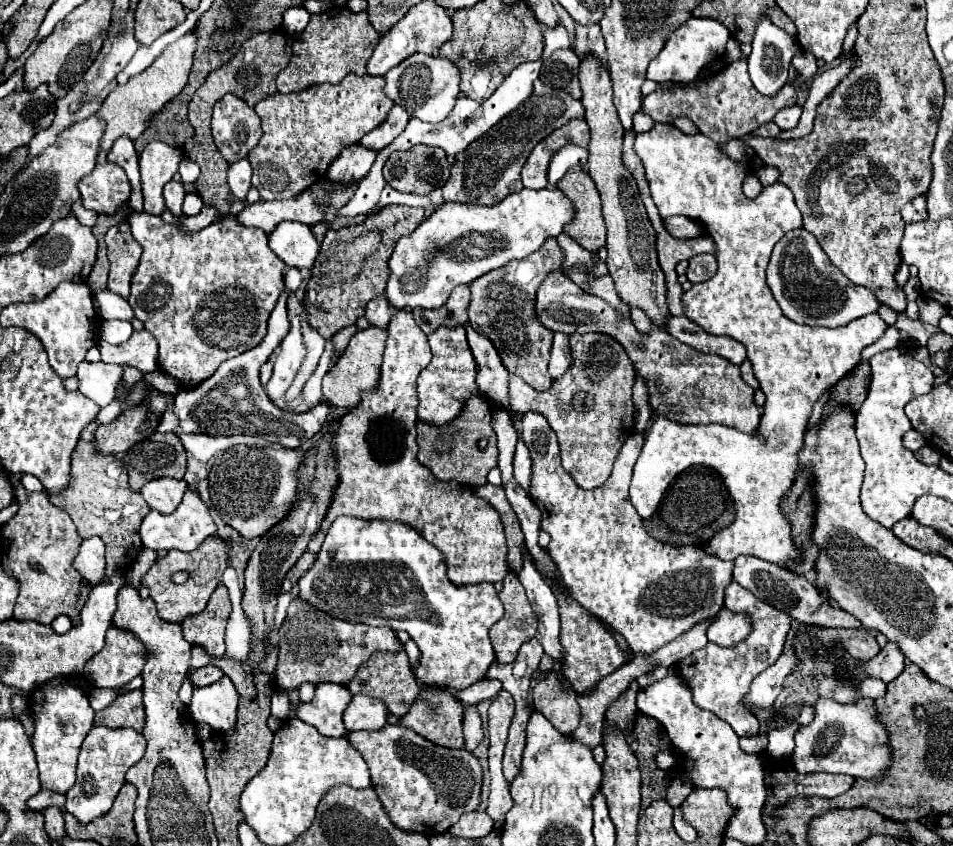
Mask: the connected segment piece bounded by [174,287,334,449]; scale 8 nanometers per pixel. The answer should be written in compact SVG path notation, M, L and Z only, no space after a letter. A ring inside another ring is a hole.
M284 287L282 295L276 301L276 307L268 319L268 333L262 339L262 343L238 357L232 357L230 361L224 361L218 371L200 383L198 387L190 391L180 391L174 399L174 415L180 419L180 427L184 433L206 433L206 435L252 435L252 437L262 437L272 443L280 443L286 449L296 449L300 447L302 439L314 437L326 423L326 417L332 413L330 403L320 403L314 409L306 411L304 415L296 415L292 411L284 411L276 407L264 387L260 385L258 371L260 367L268 361L272 351L280 345L280 341L288 335L290 321L286 313L286 299L290 291Z

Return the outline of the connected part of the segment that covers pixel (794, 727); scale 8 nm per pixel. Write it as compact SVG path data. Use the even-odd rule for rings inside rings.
M794 719L788 727L782 730L783 738L781 738L781 729L773 729L768 733L767 755L773 759L786 759L793 753L795 743L794 734L799 729L799 724Z

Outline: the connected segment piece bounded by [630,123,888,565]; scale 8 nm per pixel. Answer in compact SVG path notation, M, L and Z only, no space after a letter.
M656 123L650 131L636 133L634 135L634 151L644 165L650 193L652 193L652 199L654 199L660 215L662 217L684 215L688 219L702 221L708 229L708 235L712 235L716 245L718 271L706 283L692 285L692 289L684 293L682 301L686 305L686 317L690 317L694 323L698 323L712 335L728 335L746 345L748 359L754 363L754 373L756 373L756 379L760 381L760 389L766 393L766 405L764 405L762 423L760 423L756 435L746 435L738 429L720 424L682 425L678 421L670 421L662 415L656 415L656 419L644 433L646 441L644 441L642 453L634 465L634 475L632 475L632 483L630 483L630 501L632 501L634 509L638 511L638 515L646 519L656 511L660 499L664 497L664 491L668 489L670 481L678 473L686 471L692 465L710 467L712 471L716 471L722 477L722 481L734 501L736 519L730 527L718 531L710 539L710 543L704 547L704 551L710 555L716 555L720 559L730 559L730 561L736 559L738 555L752 555L752 557L760 557L764 561L778 563L778 565L784 565L788 559L798 561L800 555L796 553L796 547L790 537L790 523L780 515L778 503L780 503L782 495L794 483L794 473L798 467L796 455L802 447L806 425L808 425L808 419L812 413L812 403L828 387L838 383L838 379L842 379L846 375L846 371L850 371L858 363L860 351L866 345L874 343L886 331L888 325L880 319L878 313L870 313L870 315L860 317L858 321L850 321L850 325L844 325L838 329L808 327L808 325L804 327L804 325L792 323L782 313L782 309L774 301L774 295L770 293L764 271L766 271L770 253L772 253L774 245L778 243L778 239L786 231L802 227L802 215L794 203L794 195L790 193L790 189L786 185L776 181L774 185L764 187L756 199L744 197L742 181L744 181L744 175L748 173L746 169L750 169L748 161L742 161L742 163L730 161L730 157L726 157L718 149L718 143L714 143L712 139L708 139L700 133L686 135L680 129L674 129L674 125L666 125L666 123L660 123L660 125Z

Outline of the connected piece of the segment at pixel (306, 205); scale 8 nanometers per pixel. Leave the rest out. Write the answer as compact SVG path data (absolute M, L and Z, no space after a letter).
M300 193L298 197L288 199L288 201L258 201L258 203L246 205L246 209L238 213L238 221L246 227L260 227L264 233L272 233L278 227L278 223L282 223L282 221L298 221L304 225L314 225L314 223L322 221L322 217L326 213L328 211L322 211L318 205L314 205L314 199L310 195Z

